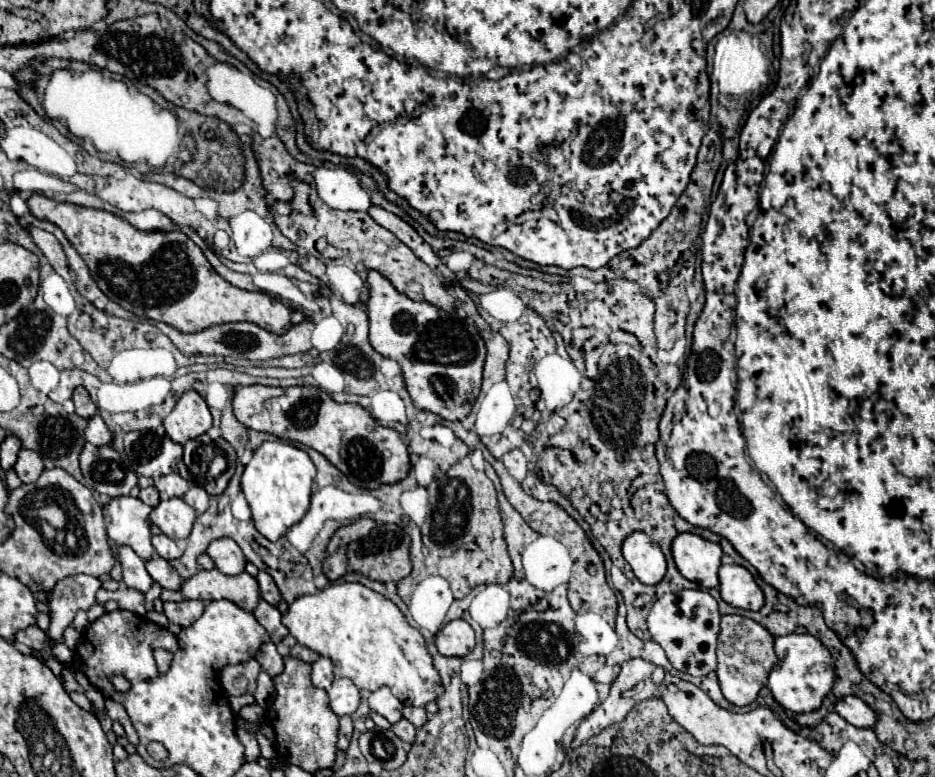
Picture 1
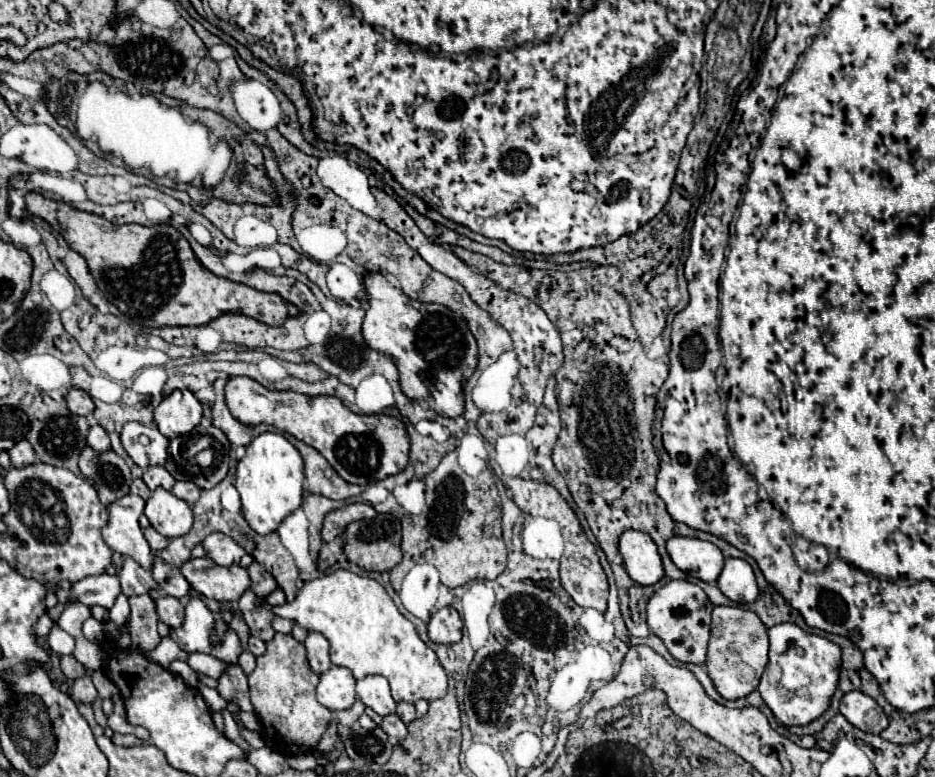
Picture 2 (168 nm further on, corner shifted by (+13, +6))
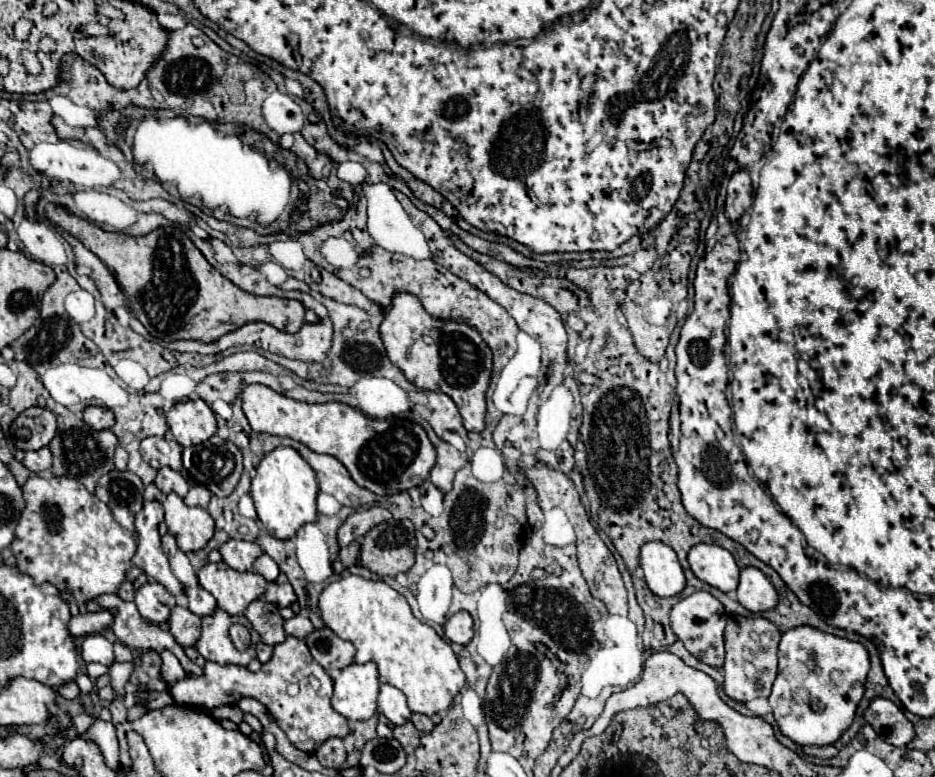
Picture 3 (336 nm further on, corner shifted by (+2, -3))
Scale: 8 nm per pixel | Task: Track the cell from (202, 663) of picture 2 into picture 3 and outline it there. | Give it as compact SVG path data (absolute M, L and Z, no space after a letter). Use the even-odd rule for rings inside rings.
M288 636L286 642L274 646L272 658L262 664L258 672L250 672L244 666L220 666L216 662L206 662L204 674L196 678L184 678L174 684L172 698L176 704L184 706L208 706L218 708L224 704L236 704L242 698L254 698L266 706L276 724L286 732L288 740L302 752L314 754L322 742L328 738L346 738L350 734L348 720L340 716L332 704L332 678L326 670L310 656L310 650L304 640ZM296 682L300 692L296 696L286 694L286 684Z

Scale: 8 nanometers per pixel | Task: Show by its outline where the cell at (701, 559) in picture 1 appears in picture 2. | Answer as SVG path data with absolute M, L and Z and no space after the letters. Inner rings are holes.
M671 537L667 541L667 553L677 569L697 573L697 579L705 583L715 583L725 563L719 547L695 537Z

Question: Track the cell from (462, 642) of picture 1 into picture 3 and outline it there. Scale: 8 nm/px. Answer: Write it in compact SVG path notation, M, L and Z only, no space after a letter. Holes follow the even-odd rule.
M456 612L446 624L444 624L444 634L450 642L456 642L456 644L462 644L466 646L472 636L474 636L474 622L472 622L472 616L470 612Z

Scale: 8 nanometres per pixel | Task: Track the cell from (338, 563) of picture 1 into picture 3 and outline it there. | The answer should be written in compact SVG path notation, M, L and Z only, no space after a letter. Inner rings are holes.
M352 542L350 546L342 548L336 562L334 562L334 574L342 574L344 570L348 570L356 560L358 560L358 554L360 554L360 544L358 542Z

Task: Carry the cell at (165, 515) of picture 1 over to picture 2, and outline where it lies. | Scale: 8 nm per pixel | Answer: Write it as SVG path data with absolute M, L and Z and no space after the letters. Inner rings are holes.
M155 489L145 505L145 515L161 535L181 537L193 525L191 505L177 499L171 491Z

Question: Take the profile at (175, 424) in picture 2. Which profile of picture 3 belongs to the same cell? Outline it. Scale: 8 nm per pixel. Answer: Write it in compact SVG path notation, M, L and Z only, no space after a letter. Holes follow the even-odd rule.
M204 400L178 402L168 412L168 426L180 446L206 442L216 434L216 416Z

